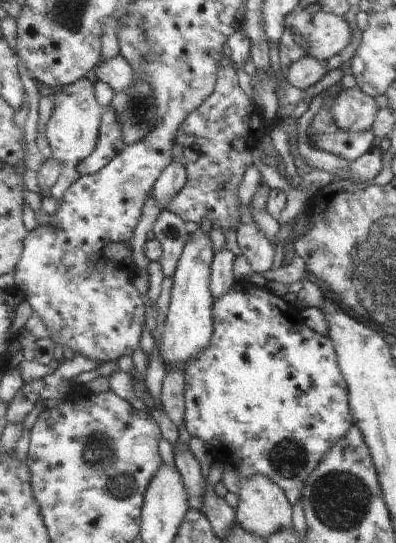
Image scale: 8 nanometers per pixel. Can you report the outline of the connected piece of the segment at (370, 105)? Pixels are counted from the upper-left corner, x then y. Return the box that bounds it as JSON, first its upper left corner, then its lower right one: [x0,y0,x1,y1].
[332,86,378,132]

